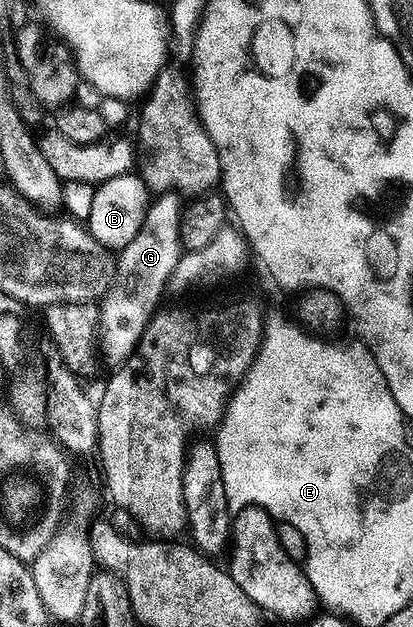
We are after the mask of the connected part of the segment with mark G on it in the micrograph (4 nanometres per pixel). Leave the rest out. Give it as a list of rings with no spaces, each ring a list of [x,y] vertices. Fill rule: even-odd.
[[[170,194],[153,199],[143,216],[140,230],[132,242],[117,253],[112,279],[98,304],[96,329],[97,347],[102,347],[102,356],[110,366],[124,363],[134,353],[135,346],[155,315],[154,306],[161,298],[162,290],[164,292],[169,285],[172,270],[176,270],[178,257],[184,251],[178,241],[182,213],[177,202]]]

